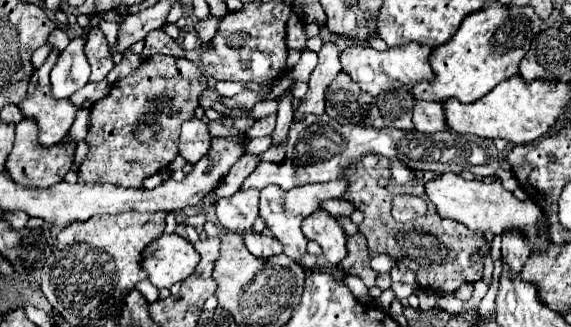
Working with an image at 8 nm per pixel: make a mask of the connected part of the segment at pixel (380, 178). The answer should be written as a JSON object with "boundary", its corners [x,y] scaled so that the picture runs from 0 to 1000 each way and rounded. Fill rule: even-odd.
{"boundary":[[[655,474],[637,480],[637,492],[623,498],[623,511],[609,511],[602,535],[613,554],[609,596],[602,609],[616,615],[634,651],[634,713],[644,737],[644,761],[651,780],[680,774],[694,798],[708,804],[715,823],[729,829],[736,878],[757,896],[795,896],[813,865],[830,865],[844,853],[848,786],[855,786],[858,755],[848,719],[820,706],[802,676],[771,670],[760,639],[753,633],[746,664],[725,676],[722,688],[690,682],[683,657],[687,602],[690,596],[732,596],[739,590],[739,560],[729,560],[725,523],[701,492],[683,486],[658,486]],[[771,780],[778,780],[771,792]]]}

